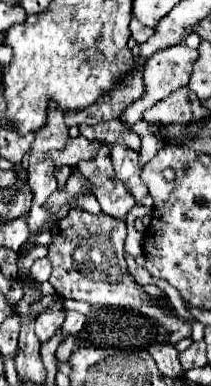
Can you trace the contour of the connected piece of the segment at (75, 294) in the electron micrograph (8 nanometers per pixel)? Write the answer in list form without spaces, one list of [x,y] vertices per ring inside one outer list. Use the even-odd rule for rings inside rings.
[[[72,209],[62,223],[52,227],[52,243],[48,259],[52,261],[50,283],[62,299],[86,301],[90,305],[120,305],[138,309],[140,313],[160,321],[168,331],[178,331],[182,323],[174,317],[168,317],[160,307],[150,305],[150,295],[146,295],[136,283],[134,277],[126,271],[124,261],[124,239],[126,223],[112,219],[110,215],[92,215],[84,209]]]

